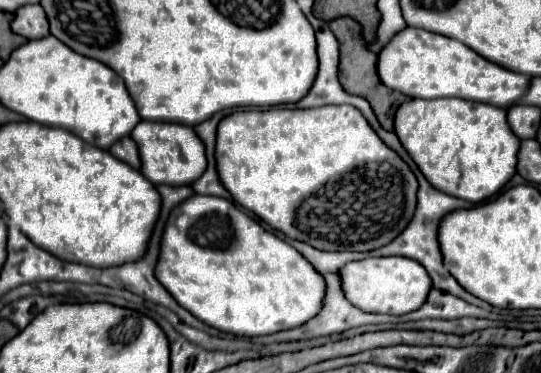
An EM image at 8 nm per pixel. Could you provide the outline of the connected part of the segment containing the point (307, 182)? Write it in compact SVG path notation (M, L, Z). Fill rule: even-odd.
M322 106L322 108L304 108L304 110L266 110L266 112L234 112L226 116L216 130L216 170L220 176L222 186L230 192L232 200L240 204L242 208L254 212L260 220L270 224L272 228L280 230L292 240L308 242L310 246L318 250L356 250L356 252L370 252L376 250L388 242L392 242L412 220L414 208L416 208L416 192L418 192L418 182L416 176L410 172L408 164L394 152L390 150L378 136L376 132L368 126L360 110L354 106Z

